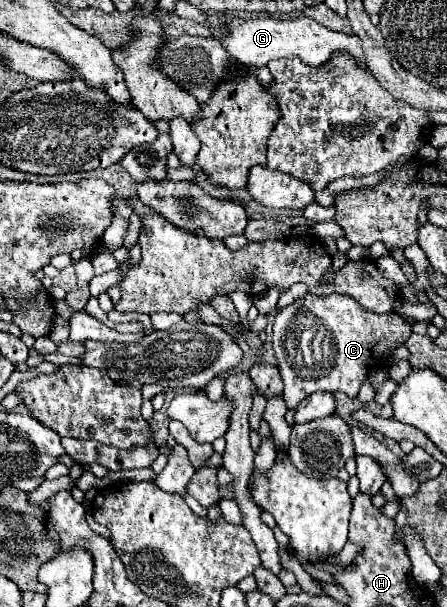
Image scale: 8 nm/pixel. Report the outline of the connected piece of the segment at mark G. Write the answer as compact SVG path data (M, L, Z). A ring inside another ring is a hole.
M272 16L266 18L228 18L224 22L228 34L220 38L220 44L224 50L240 60L242 64L254 64L254 66L266 66L270 60L284 58L284 56L298 56L310 66L320 66L335 52L346 52L354 57L359 64L365 63L364 54L357 36L344 36L344 33L328 30L320 24L316 24L312 18L296 18L296 20L276 20Z

